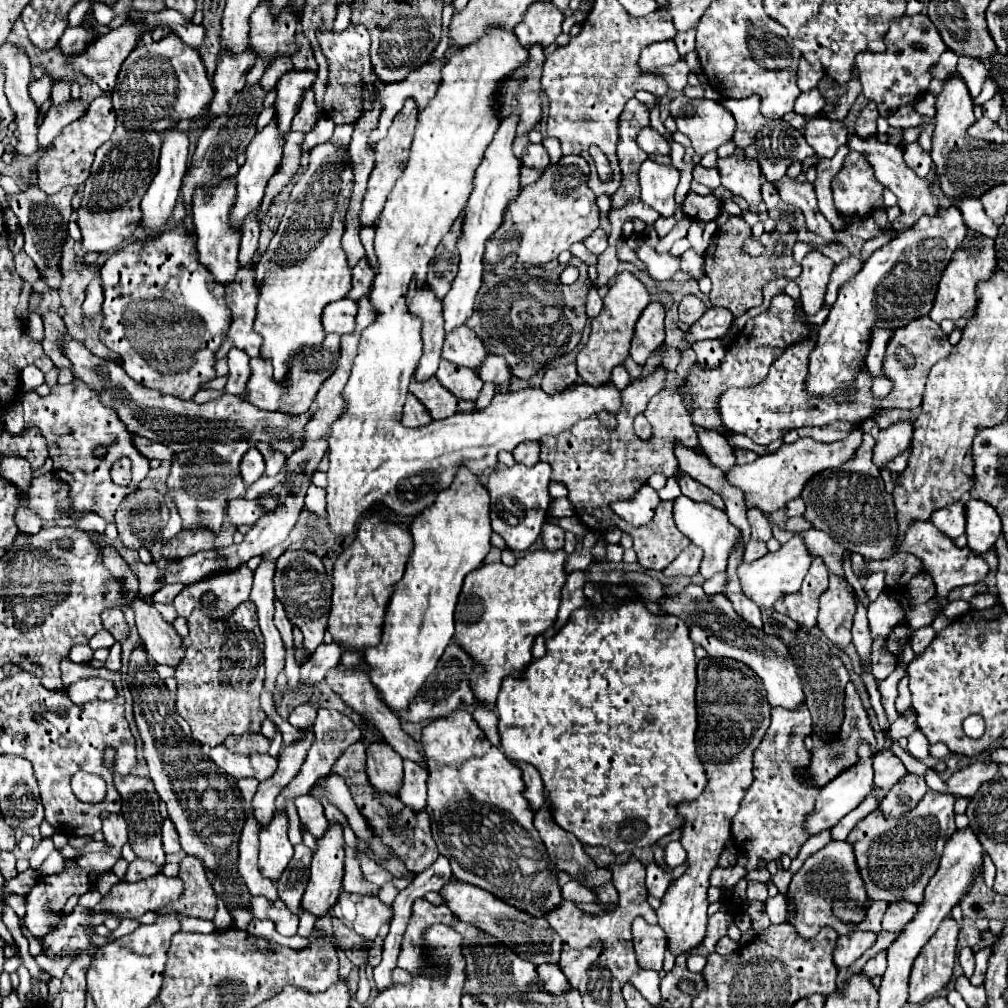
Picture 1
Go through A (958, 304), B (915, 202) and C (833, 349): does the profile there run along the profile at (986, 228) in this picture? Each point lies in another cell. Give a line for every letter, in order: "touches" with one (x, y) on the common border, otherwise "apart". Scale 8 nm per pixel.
A: touches (986, 236)
B: apart
C: touches (962, 216)

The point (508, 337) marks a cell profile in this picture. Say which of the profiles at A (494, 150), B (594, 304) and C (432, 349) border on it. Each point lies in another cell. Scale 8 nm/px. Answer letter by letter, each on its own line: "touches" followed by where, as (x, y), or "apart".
A: touches (476, 298)
B: touches (585, 301)
C: apart

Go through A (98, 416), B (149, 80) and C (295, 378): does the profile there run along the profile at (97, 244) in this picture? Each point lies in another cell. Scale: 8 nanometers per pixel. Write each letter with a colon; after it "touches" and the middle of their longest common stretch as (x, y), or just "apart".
A: apart
B: touches (137, 130)
C: apart

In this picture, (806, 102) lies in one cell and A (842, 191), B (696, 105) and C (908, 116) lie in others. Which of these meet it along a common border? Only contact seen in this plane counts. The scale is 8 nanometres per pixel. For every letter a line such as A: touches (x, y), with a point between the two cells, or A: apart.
A: apart
B: apart
C: apart

